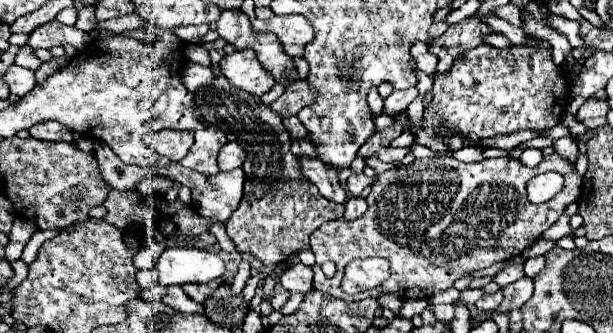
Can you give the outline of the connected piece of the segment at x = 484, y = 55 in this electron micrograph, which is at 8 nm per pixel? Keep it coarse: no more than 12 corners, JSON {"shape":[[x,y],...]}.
{"shape":[[482,44],[434,74],[418,128],[400,114],[404,130],[432,152],[480,146],[564,116],[552,50]]}

